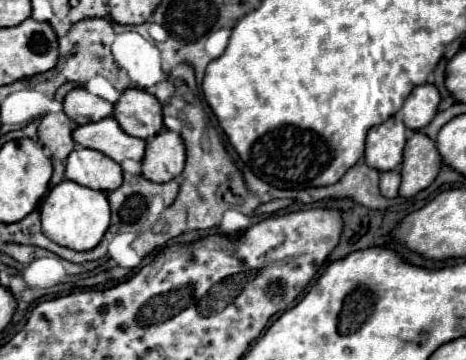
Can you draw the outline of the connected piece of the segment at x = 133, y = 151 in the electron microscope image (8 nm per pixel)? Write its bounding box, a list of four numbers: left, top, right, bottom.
[72,118,146,162]

